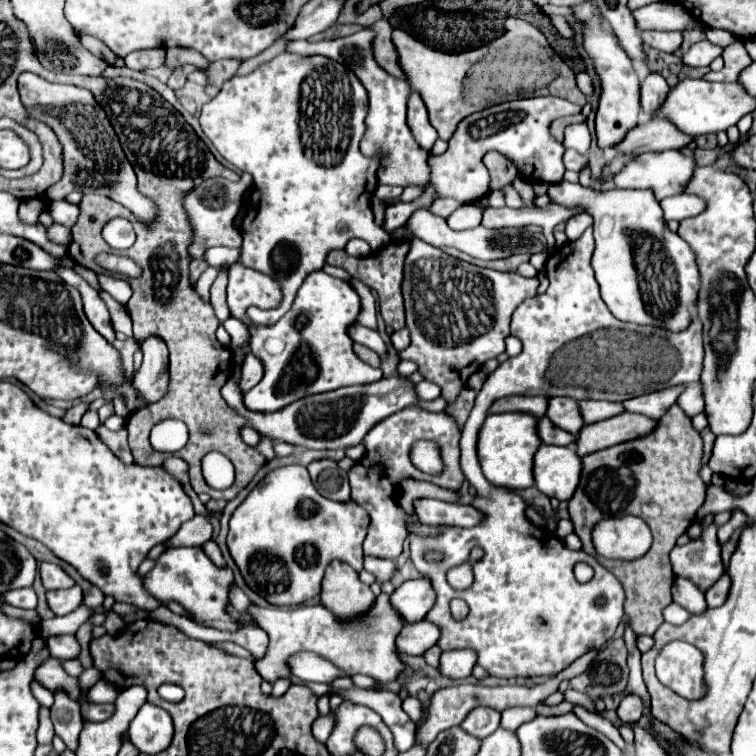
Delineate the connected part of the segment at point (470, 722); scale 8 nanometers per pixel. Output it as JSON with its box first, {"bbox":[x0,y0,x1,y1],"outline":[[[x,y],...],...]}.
{"bbox":[460,707,500,739],"outline":[[[476,707],[468,713],[468,717],[464,719],[460,727],[464,727],[464,731],[472,733],[474,737],[484,739],[492,735],[498,725],[500,725],[500,711],[492,707]]]}

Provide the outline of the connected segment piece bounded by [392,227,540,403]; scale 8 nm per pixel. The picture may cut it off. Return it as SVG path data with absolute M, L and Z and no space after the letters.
M404 227L392 237L406 237L412 241L402 283L406 325L410 329L412 343L400 351L398 357L418 363L420 373L428 381L440 385L442 397L452 403L460 393L456 391L456 381L464 385L466 379L484 365L484 361L506 351L504 339L510 335L510 315L524 299L536 297L540 283L538 279L526 279L518 273L500 273L458 261L442 249L416 239Z

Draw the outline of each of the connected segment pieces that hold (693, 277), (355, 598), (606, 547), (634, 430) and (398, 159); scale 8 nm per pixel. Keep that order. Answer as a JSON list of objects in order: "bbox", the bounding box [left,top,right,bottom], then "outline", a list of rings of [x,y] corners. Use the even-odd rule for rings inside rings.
[{"bbox":[548,183,700,331],"outline":[[[556,183],[548,187],[554,203],[586,207],[594,217],[594,273],[600,285],[602,301],[620,321],[638,325],[656,325],[668,331],[684,331],[692,323],[692,307],[700,293],[700,271],[696,253],[682,237],[668,233],[662,207],[648,189],[612,189],[596,191],[580,183]]]},{"bbox":[322,561,374,617],"outline":[[[332,561],[322,581],[322,605],[336,617],[354,617],[372,605],[374,593],[358,579],[358,573],[344,561]]]},{"bbox":[592,517,650,559],"outline":[[[640,517],[600,521],[592,537],[598,555],[608,559],[638,559],[650,549],[650,529]]]},{"bbox":[576,413,658,457],"outline":[[[620,413],[616,417],[592,423],[592,425],[584,425],[584,429],[578,433],[578,441],[576,441],[576,449],[580,453],[580,457],[612,447],[612,445],[620,445],[638,437],[646,437],[648,433],[652,433],[656,429],[658,421],[650,419],[646,415],[640,413]]]},{"bbox":[288,29,430,187],"outline":[[[360,29],[354,35],[338,37],[338,39],[324,39],[324,41],[290,41],[288,51],[300,53],[300,55],[324,55],[332,61],[338,61],[346,65],[350,71],[356,73],[360,83],[366,87],[370,97],[370,109],[366,115],[366,133],[360,143],[360,151],[366,157],[376,157],[380,161],[378,167],[378,183],[406,187],[408,181],[430,181],[430,165],[428,165],[428,151],[422,149],[406,123],[406,101],[410,95],[410,85],[404,79],[396,79],[390,73],[386,73],[374,59],[374,37],[376,33],[372,29]],[[406,173],[406,177],[404,177]]]}]

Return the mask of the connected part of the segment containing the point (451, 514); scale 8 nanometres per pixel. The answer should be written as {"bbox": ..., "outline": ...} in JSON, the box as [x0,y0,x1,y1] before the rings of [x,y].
{"bbox":[414,499,482,527],"outline":[[[416,499],[414,509],[422,525],[432,527],[474,527],[482,515],[472,505],[444,503],[438,499]]]}

